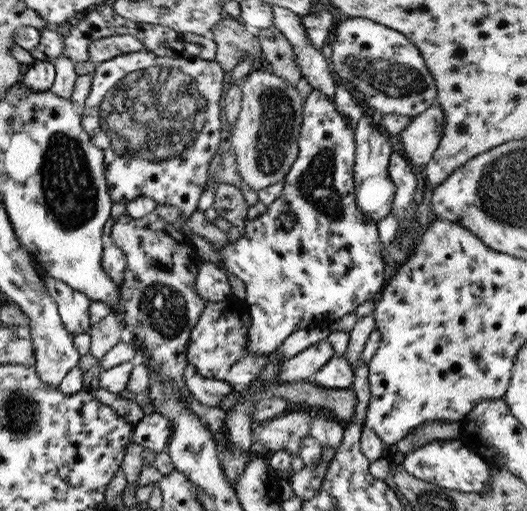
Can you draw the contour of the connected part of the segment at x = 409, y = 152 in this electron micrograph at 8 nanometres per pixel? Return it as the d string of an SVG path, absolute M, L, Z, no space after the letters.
M433 104L414 116L405 126L405 130L397 134L403 146L403 156L411 165L427 164L432 158L442 131L443 111L439 105Z

